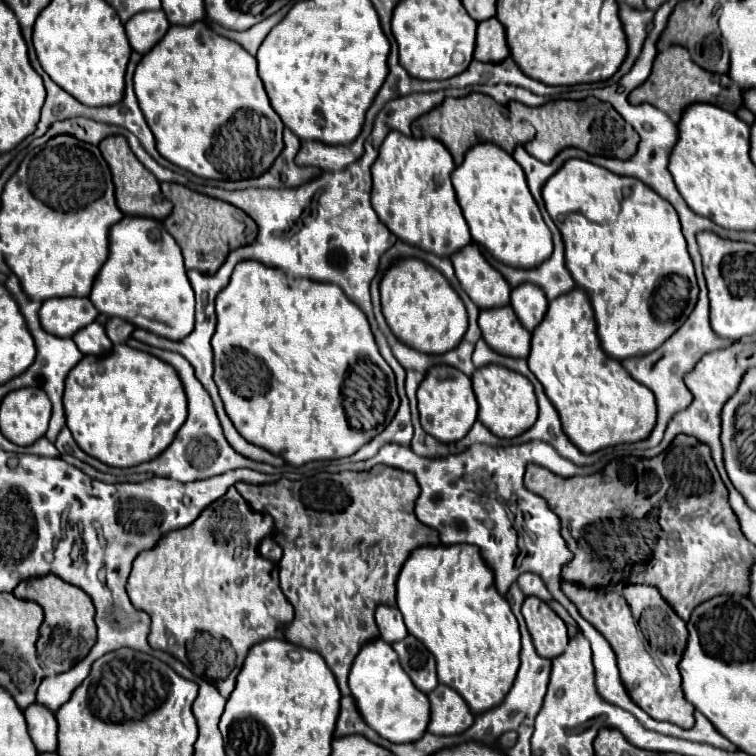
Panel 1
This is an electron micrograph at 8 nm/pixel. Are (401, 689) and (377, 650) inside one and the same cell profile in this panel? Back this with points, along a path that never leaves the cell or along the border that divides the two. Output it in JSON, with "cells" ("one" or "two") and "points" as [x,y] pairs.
{"cells":"one","points":[[398,698],[384,693]]}

